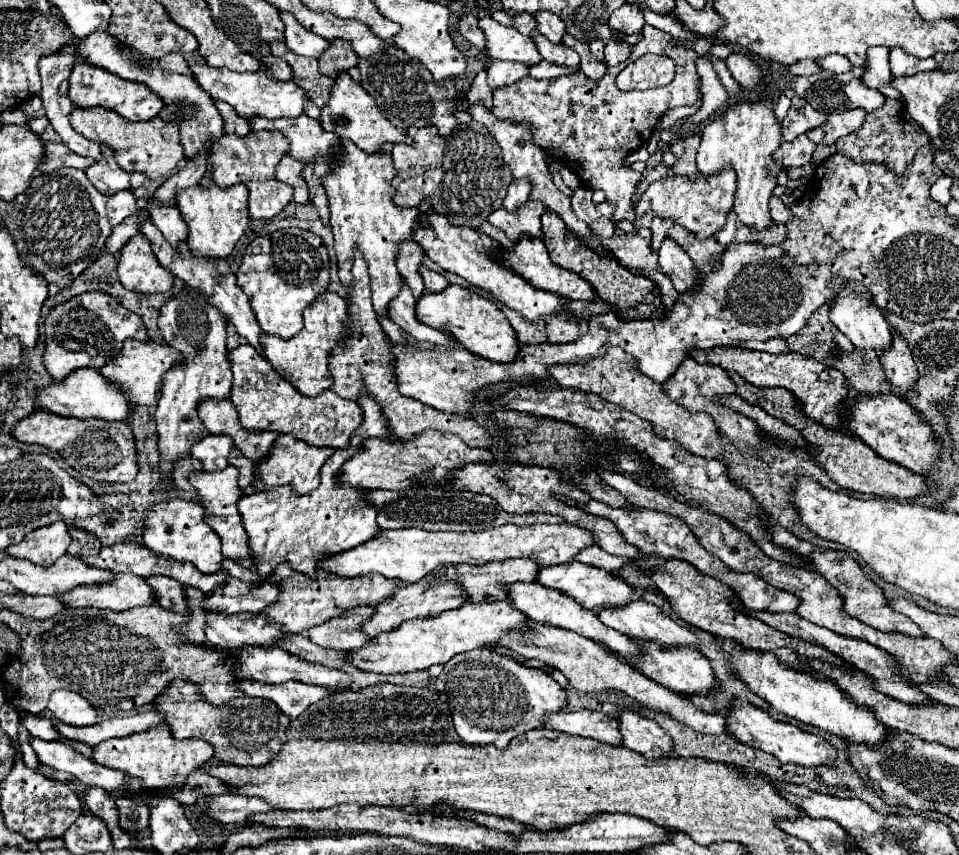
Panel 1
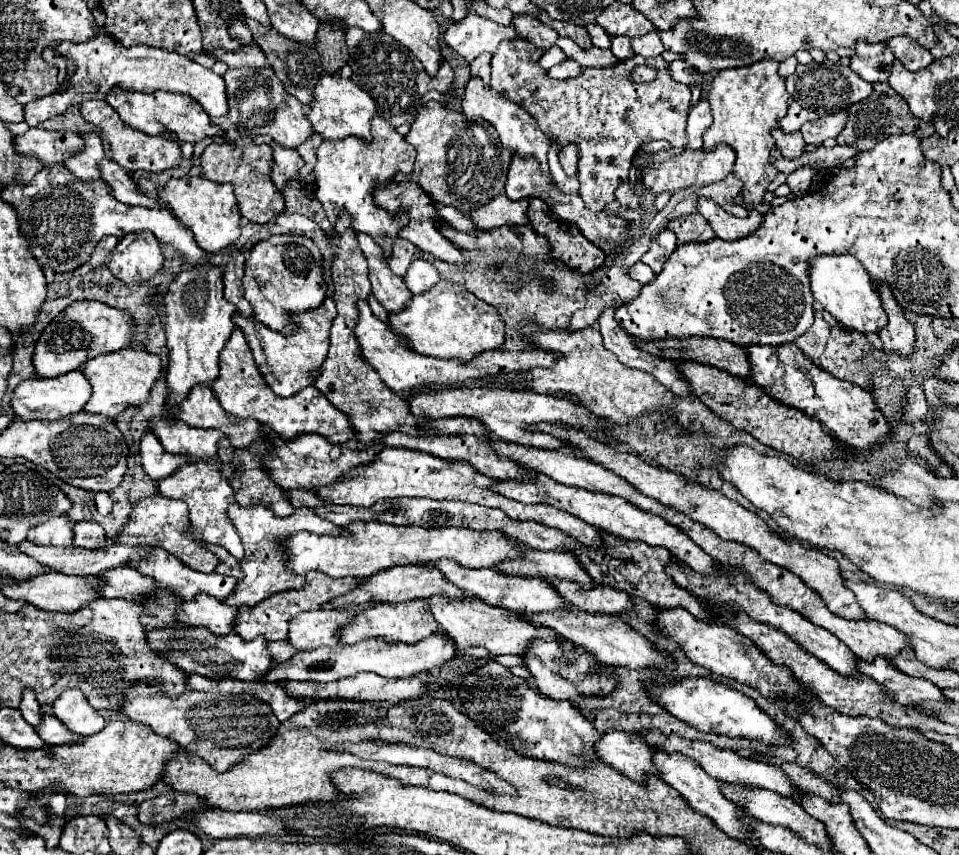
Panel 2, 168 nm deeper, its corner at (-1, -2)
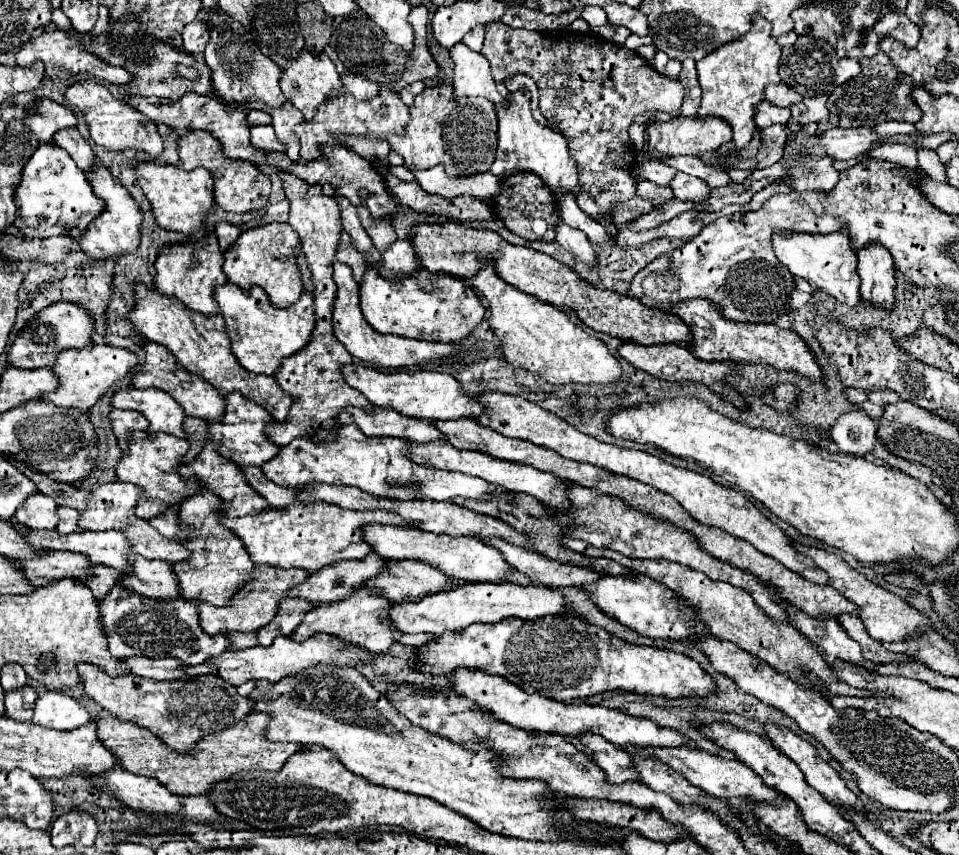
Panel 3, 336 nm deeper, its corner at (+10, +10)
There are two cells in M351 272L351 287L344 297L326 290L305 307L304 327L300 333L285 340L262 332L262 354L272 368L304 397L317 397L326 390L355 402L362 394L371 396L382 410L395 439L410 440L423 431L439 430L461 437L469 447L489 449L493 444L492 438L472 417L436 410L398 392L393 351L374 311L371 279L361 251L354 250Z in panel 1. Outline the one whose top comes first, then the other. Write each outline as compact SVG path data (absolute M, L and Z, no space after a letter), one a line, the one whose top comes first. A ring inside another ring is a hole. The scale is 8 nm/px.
M354 250L354 260L351 268L352 282L344 296L347 300L347 334L330 351L328 358L329 372L332 374L332 386L330 390L342 399L357 402L362 394L367 394L376 400L382 414L386 418L387 426L395 439L410 440L423 431L439 430L445 434L461 437L465 445L489 449L493 440L472 417L462 417L456 414L436 410L430 405L415 401L398 392L396 375L394 375L394 355L391 350L389 338L383 331L374 311L371 299L371 279L367 263L361 251Z
M328 290L321 293L303 311L304 327L300 333L291 339L282 339L277 335L262 332L260 343L262 354L265 356L283 379L288 381L294 389L304 397L317 397L322 391L330 390L332 386L332 374L329 372L328 358L330 351L337 343L345 338L347 328L347 300L337 293Z

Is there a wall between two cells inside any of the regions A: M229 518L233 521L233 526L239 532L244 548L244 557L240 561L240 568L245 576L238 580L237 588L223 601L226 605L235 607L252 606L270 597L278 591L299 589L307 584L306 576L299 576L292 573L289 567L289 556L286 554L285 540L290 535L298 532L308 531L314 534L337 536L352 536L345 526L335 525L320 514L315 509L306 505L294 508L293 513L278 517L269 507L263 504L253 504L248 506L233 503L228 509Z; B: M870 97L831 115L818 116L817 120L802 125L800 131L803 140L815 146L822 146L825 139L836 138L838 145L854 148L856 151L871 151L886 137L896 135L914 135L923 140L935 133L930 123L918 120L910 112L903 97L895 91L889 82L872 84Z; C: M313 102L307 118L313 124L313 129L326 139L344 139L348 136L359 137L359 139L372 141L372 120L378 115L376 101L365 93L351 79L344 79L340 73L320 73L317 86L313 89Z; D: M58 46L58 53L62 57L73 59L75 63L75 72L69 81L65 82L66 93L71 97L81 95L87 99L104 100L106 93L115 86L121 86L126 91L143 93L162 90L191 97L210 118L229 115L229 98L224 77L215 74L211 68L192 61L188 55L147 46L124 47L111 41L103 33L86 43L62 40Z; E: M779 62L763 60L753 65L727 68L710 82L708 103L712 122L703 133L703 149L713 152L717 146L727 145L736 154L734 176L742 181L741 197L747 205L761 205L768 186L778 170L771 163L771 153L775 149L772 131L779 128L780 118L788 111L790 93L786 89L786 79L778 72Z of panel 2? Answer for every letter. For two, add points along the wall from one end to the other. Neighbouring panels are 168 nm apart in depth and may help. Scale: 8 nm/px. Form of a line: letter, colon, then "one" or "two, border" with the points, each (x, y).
A: one
B: two, border (848, 110), (846, 122), (836, 135), (836, 138)
C: one
D: one
E: one

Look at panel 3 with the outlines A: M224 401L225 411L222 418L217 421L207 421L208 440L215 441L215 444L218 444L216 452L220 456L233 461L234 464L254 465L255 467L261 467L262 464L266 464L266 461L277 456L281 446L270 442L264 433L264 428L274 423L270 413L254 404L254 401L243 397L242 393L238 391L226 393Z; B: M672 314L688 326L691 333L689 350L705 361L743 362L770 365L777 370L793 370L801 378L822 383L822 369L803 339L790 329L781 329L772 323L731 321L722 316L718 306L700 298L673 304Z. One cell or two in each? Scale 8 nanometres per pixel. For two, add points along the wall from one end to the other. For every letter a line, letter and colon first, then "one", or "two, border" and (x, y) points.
A: one
B: one

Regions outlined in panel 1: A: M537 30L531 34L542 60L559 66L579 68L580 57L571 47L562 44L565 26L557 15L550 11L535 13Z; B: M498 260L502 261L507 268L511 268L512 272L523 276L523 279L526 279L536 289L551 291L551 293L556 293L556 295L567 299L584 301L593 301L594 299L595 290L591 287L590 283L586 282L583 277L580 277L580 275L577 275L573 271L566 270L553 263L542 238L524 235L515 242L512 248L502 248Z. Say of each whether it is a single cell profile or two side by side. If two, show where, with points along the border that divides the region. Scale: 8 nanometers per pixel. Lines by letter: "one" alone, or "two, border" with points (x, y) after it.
A: two, border (536, 30), (551, 42), (561, 43)
B: one

